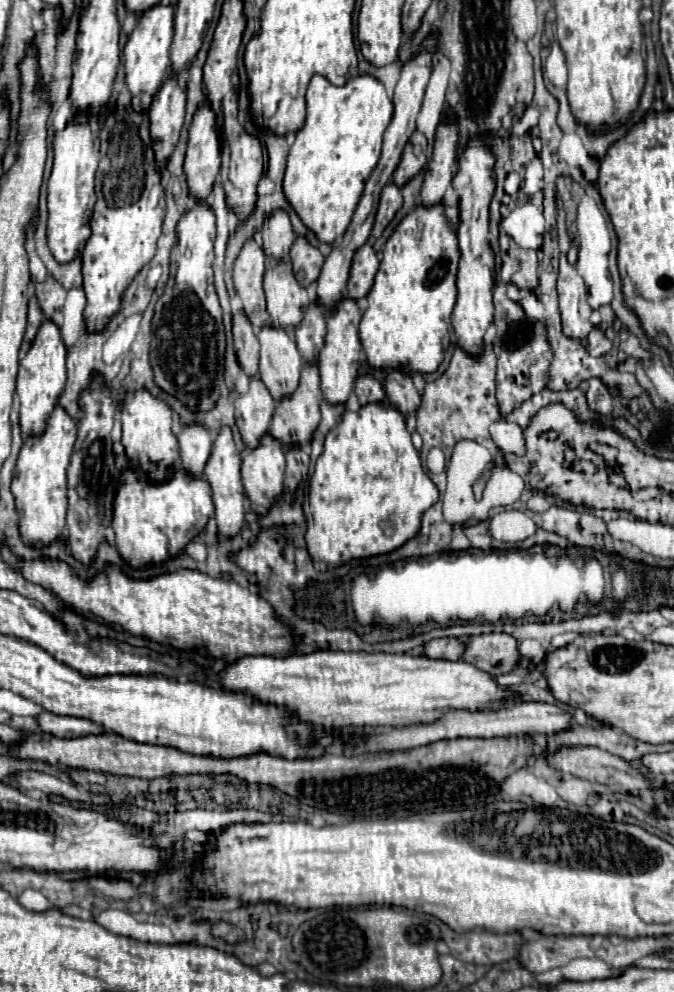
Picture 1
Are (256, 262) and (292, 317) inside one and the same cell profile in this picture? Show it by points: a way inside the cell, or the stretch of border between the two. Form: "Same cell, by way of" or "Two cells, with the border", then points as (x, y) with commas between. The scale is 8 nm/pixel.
Two cells, with the border (269, 263), (264, 274), (263, 287), (265, 290), (265, 297), (267, 300), (267, 311), (269, 317), (271, 318), (271, 325)

